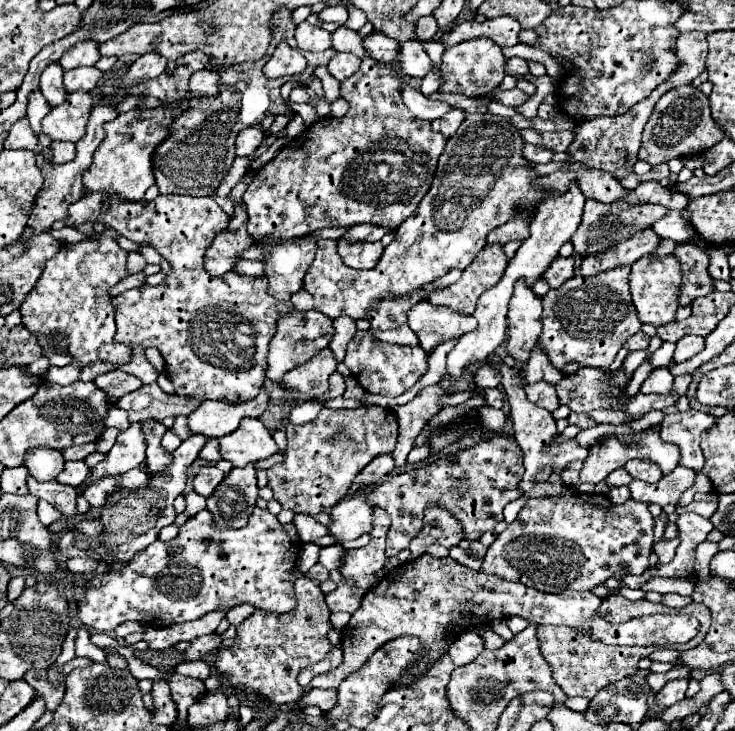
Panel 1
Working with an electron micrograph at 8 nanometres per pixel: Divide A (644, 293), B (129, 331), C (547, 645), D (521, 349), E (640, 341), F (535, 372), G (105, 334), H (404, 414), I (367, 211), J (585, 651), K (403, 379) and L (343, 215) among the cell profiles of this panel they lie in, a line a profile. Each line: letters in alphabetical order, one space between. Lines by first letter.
A
B
C J
D
E
F
G
H
I L
K

